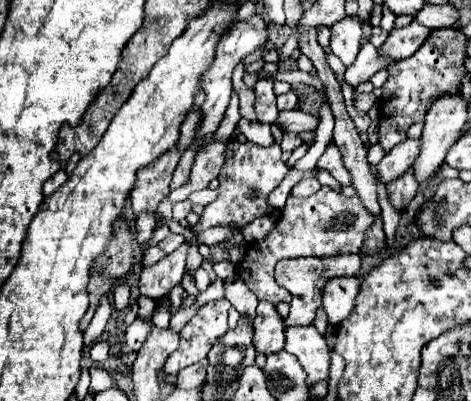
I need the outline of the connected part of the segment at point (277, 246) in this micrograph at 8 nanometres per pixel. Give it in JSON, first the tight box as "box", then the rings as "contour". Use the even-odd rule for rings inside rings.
{"box":[240,186,374,304],"contour":[[[322,186],[316,194],[308,198],[294,198],[290,196],[286,200],[286,206],[282,208],[282,216],[274,228],[264,240],[250,244],[246,260],[240,264],[240,278],[246,282],[246,286],[258,294],[258,300],[268,300],[272,304],[288,302],[290,296],[288,290],[280,288],[274,280],[274,266],[276,262],[284,258],[296,258],[296,256],[328,256],[328,252],[360,252],[366,230],[374,224],[374,216],[366,210],[366,206],[360,202],[358,196],[346,198],[338,192],[334,192],[328,186]]]}

